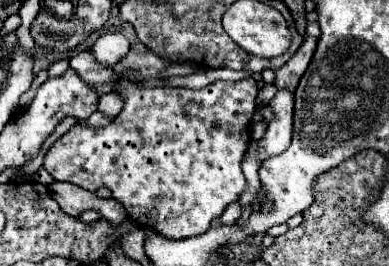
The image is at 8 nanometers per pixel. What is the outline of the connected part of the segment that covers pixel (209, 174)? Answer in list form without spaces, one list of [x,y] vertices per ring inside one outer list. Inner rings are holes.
[[[141,43],[133,45],[121,63],[131,67],[123,73],[117,87],[117,91],[125,97],[123,111],[111,125],[105,127],[75,125],[49,147],[43,167],[55,181],[75,183],[87,191],[107,187],[113,199],[125,207],[127,217],[135,225],[153,229],[167,239],[185,239],[205,233],[207,227],[211,227],[209,223],[245,191],[241,161],[251,143],[251,117],[257,111],[255,97],[259,91],[257,83],[255,79],[215,81],[201,91],[175,87],[145,89],[141,83],[147,83],[151,77],[161,77],[161,71],[169,63],[153,55]]]

